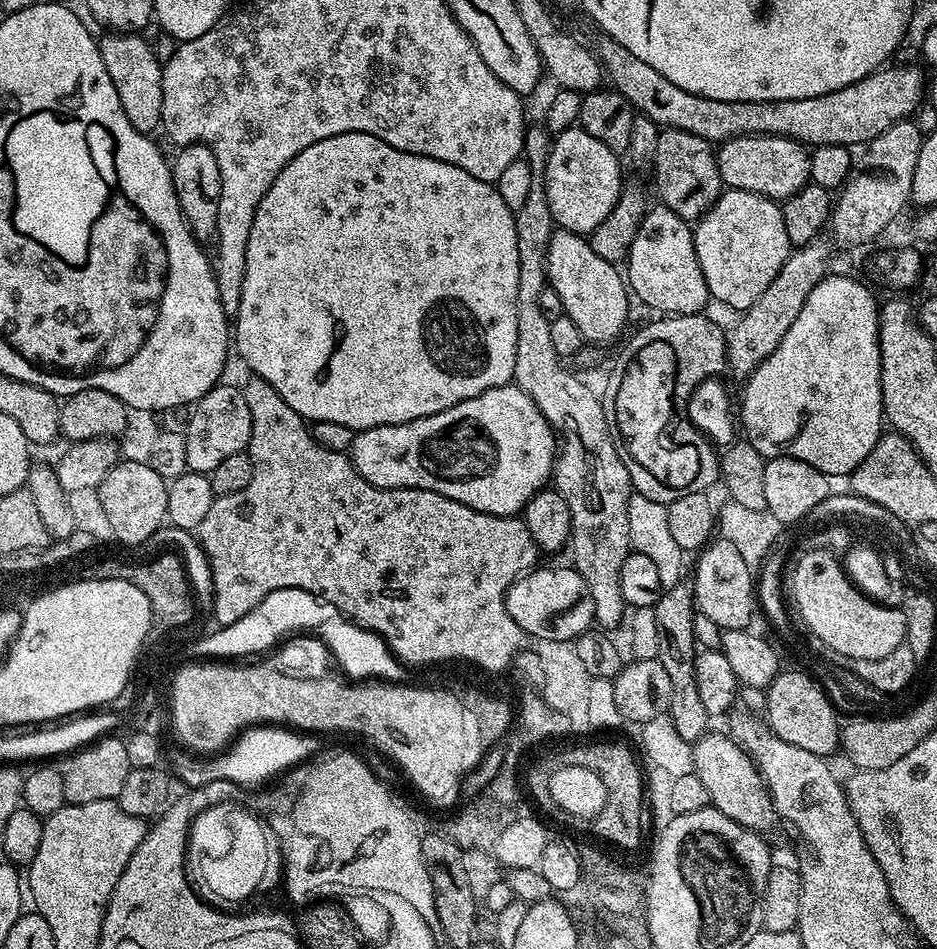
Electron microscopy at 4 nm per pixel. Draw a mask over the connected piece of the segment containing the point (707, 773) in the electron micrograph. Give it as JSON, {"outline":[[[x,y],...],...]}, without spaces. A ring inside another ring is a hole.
{"outline":[[[709,731],[690,748],[692,766],[698,778],[706,786],[712,799],[711,807],[717,808],[726,818],[734,818],[752,832],[768,834],[778,824],[776,807],[764,784],[762,774],[756,768],[756,761],[732,739],[731,735]]]}

